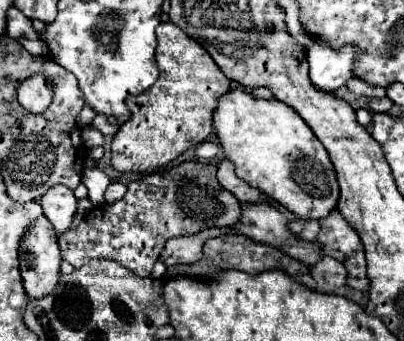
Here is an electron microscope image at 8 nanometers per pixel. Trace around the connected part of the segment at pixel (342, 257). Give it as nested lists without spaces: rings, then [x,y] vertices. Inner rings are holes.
[[[333,209],[319,223],[321,231],[317,235],[317,243],[323,245],[323,253],[333,259],[339,259],[347,267],[349,271],[347,283],[353,289],[365,289],[369,285],[367,264],[363,243],[355,229],[347,225],[347,221],[337,209]]]

